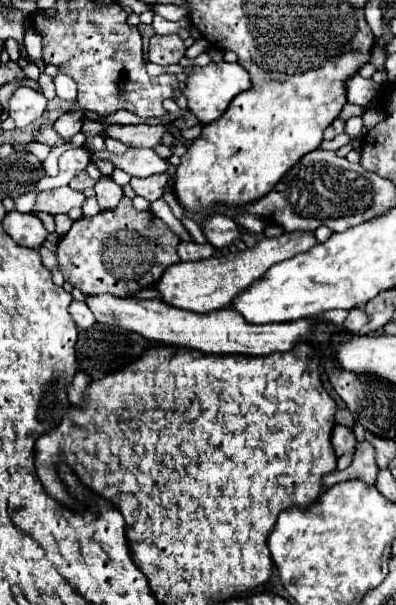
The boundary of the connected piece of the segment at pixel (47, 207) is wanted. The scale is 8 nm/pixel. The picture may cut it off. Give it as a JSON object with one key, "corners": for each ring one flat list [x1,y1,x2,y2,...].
{"corners":[[65,185,51,191,41,191,37,195,33,209,59,215,59,213,69,213,73,207,81,207,83,201,85,201,85,195,81,191,75,191,69,185]]}

